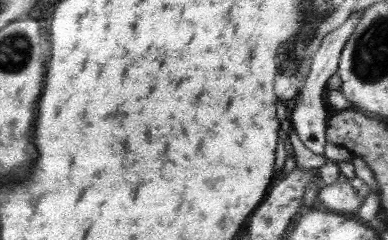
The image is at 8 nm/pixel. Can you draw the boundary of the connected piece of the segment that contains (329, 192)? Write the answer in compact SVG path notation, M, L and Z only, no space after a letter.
M337 181L330 185L320 184L317 191L317 198L332 213L352 212L353 215L356 215L358 209L362 207L363 198L347 182Z

